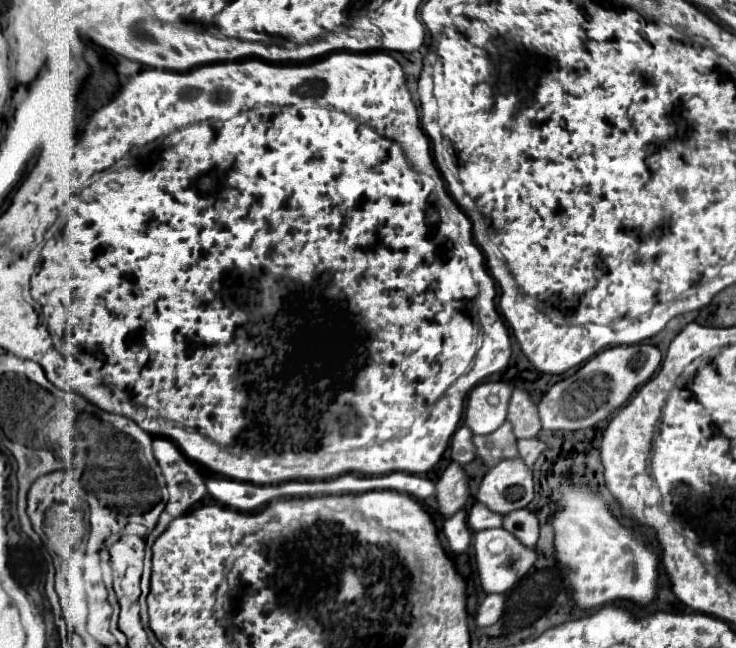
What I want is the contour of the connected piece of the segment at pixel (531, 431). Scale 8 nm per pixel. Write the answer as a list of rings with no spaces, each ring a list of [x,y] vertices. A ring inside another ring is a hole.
[[[514,389],[508,405],[508,421],[512,423],[512,433],[516,435],[516,439],[530,439],[540,431],[536,405],[530,401],[524,389]]]

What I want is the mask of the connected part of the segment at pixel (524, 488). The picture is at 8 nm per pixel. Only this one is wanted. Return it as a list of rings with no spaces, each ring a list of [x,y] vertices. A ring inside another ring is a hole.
[[[522,459],[502,461],[488,469],[476,493],[476,501],[498,515],[508,515],[510,511],[526,507],[532,497],[532,471],[522,463]]]

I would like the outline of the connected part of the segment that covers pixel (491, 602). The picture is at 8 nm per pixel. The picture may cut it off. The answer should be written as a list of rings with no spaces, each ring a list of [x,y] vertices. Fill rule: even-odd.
[[[486,595],[474,617],[476,627],[494,625],[502,617],[502,613],[504,613],[504,595]]]

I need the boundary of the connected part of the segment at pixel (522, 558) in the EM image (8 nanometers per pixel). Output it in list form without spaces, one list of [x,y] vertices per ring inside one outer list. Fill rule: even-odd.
[[[488,529],[474,533],[474,559],[476,559],[476,571],[478,571],[478,581],[484,593],[506,593],[512,589],[534,565],[536,561],[536,551],[534,549],[524,549],[512,533],[506,529]]]

